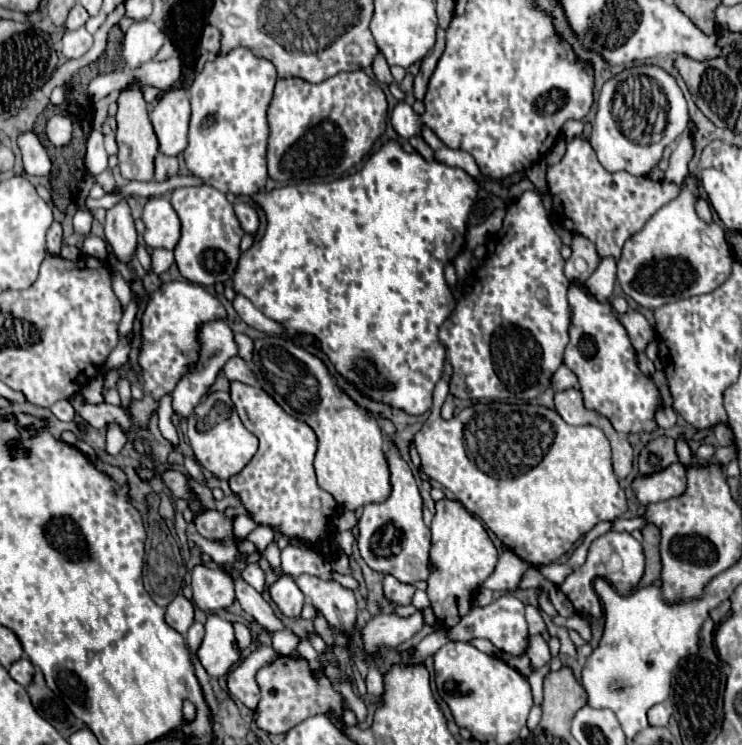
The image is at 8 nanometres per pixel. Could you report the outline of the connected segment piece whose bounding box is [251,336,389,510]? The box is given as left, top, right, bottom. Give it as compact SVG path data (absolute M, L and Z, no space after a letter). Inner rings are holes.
M285 338L255 340L251 370L259 386L293 418L303 420L317 434L315 472L317 482L345 510L357 510L371 502L389 498L389 464L385 458L385 438L377 420L347 398L325 364Z

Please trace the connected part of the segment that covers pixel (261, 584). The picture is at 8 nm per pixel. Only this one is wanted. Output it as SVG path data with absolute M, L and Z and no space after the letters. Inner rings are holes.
M247 564L245 570L241 572L241 578L251 584L257 592L263 592L265 588L265 572L259 568L259 564Z

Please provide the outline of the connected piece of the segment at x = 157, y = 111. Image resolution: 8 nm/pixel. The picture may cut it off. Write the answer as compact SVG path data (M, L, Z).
M183 88L165 92L159 98L159 104L149 112L151 124L155 128L159 150L165 156L179 156L187 146L189 130L189 98Z

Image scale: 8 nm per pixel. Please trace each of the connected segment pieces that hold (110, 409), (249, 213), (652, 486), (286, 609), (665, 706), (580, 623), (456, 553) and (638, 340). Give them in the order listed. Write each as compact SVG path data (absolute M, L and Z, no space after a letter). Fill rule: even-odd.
M77 392L73 398L69 398L69 402L71 402L71 406L75 408L77 416L79 416L83 422L87 422L89 426L93 426L93 428L103 428L103 426L107 426L109 422L117 422L117 424L121 424L123 428L129 428L129 426L131 426L129 420L127 420L127 416L123 414L123 410L121 410L119 406L111 406L111 404L107 404L107 402L87 404L87 402L83 402L81 392Z
M237 202L235 204L235 214L237 214L237 218L239 218L239 222L241 222L245 232L257 232L259 216L257 216L257 210L251 204Z
M677 462L657 474L637 478L633 482L633 490L643 506L647 506L651 502L677 498L685 492L685 466L681 462Z
M283 574L271 588L269 594L273 598L273 602L277 604L277 608L289 616L289 618L299 618L303 604L305 604L305 596L299 590L299 586L295 584L295 580L287 574Z
M669 702L655 704L655 706L651 706L649 712L647 712L647 718L649 718L649 724L651 724L651 726L667 726L669 716L671 716L671 704L669 704Z
M557 616L557 618L555 618L555 624L579 632L579 636L581 636L585 642L591 640L591 626L589 626L589 620L587 620L587 618L581 618L581 616L571 616L571 618Z
M449 498L435 504L437 512L431 524L431 570L427 578L427 596L439 626L453 628L471 608L475 590L493 574L497 564L497 548L493 546L483 524L471 516L459 502Z
M627 310L623 316L621 316L621 324L625 326L625 330L629 332L629 338L631 338L631 344L637 352L643 352L645 346L655 338L653 336L653 330L647 322L647 318L639 312L639 310Z

